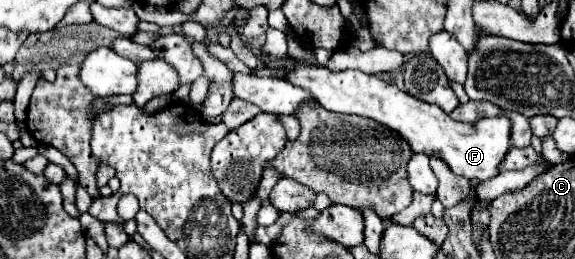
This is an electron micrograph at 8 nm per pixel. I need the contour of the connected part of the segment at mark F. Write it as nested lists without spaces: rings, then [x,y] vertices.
[[[264,56],[264,60],[268,62],[266,66],[270,68],[290,68],[292,72],[286,76],[286,80],[308,90],[326,110],[372,118],[396,130],[412,146],[414,152],[444,160],[454,174],[464,176],[468,180],[484,182],[484,180],[498,176],[498,166],[500,162],[504,162],[504,154],[510,150],[510,128],[512,126],[504,114],[494,116],[494,118],[484,118],[476,124],[460,124],[460,122],[454,122],[438,106],[418,102],[414,96],[398,90],[396,84],[384,82],[360,70],[330,72],[328,68],[308,66],[294,58],[274,60],[270,56]]]

